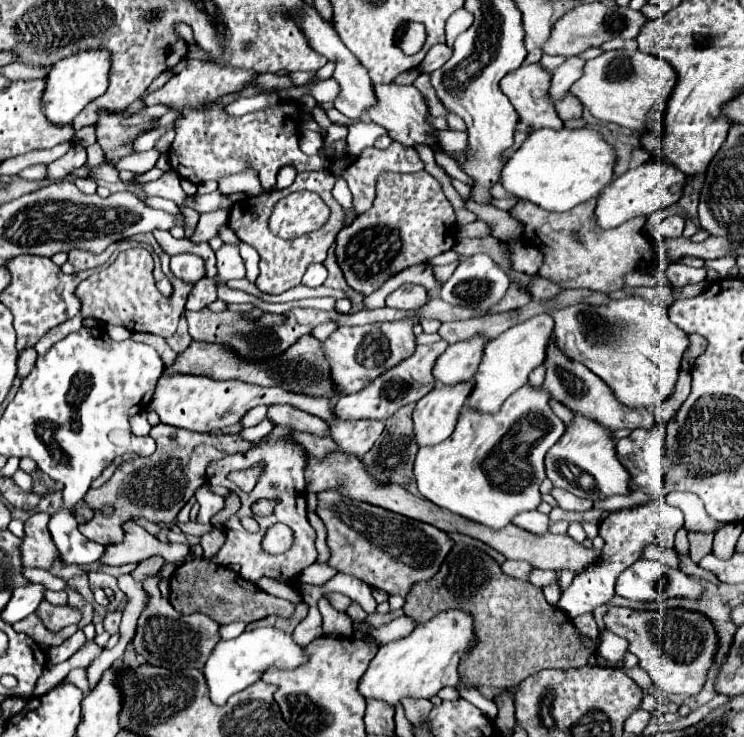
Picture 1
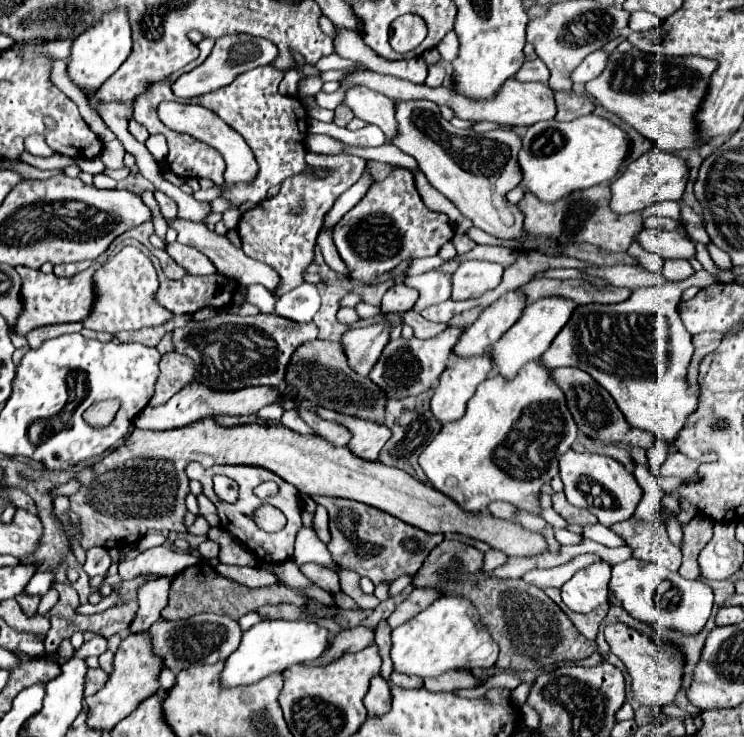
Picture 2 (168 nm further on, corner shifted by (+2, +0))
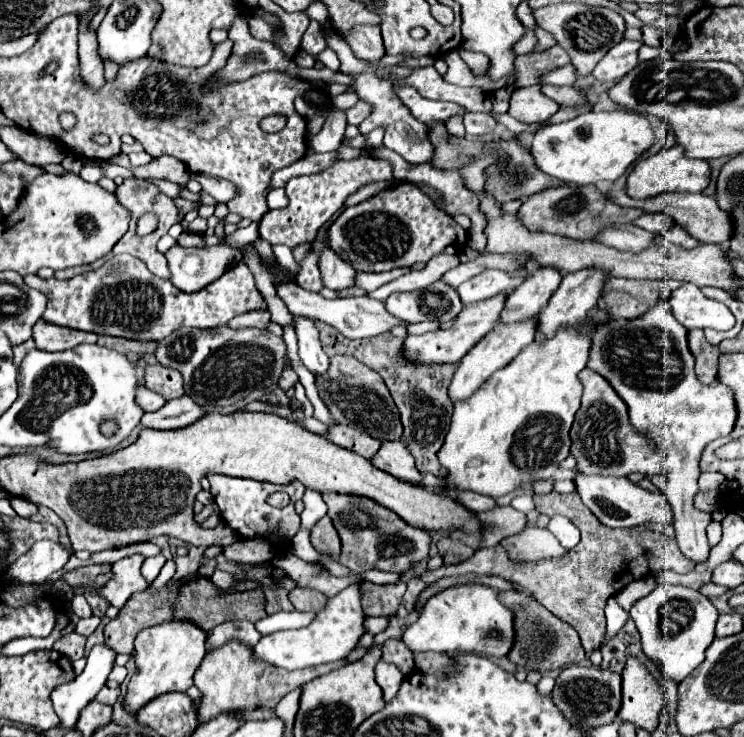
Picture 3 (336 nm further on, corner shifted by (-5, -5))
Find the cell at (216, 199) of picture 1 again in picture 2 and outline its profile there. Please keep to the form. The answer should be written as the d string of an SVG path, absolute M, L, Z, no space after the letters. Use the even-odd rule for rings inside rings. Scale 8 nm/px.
M159 190L154 191L154 197L165 219L175 219L177 217L177 205L172 198Z

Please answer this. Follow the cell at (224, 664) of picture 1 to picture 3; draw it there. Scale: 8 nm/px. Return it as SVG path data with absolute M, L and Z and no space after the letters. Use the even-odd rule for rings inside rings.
M353 584L343 592L339 592L337 596L329 598L325 602L325 608L315 614L315 620L309 626L299 630L279 630L279 632L267 634L257 642L253 650L257 658L285 670L297 670L297 668L335 662L345 658L357 646L359 638L365 634L363 622L365 622L365 614L361 608L361 590L359 586Z

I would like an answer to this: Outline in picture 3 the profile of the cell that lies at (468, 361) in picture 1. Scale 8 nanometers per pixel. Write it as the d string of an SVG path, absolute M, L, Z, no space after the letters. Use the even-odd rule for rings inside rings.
M539 266L517 286L501 312L501 322L519 322L537 316L559 288L563 274L555 266Z

